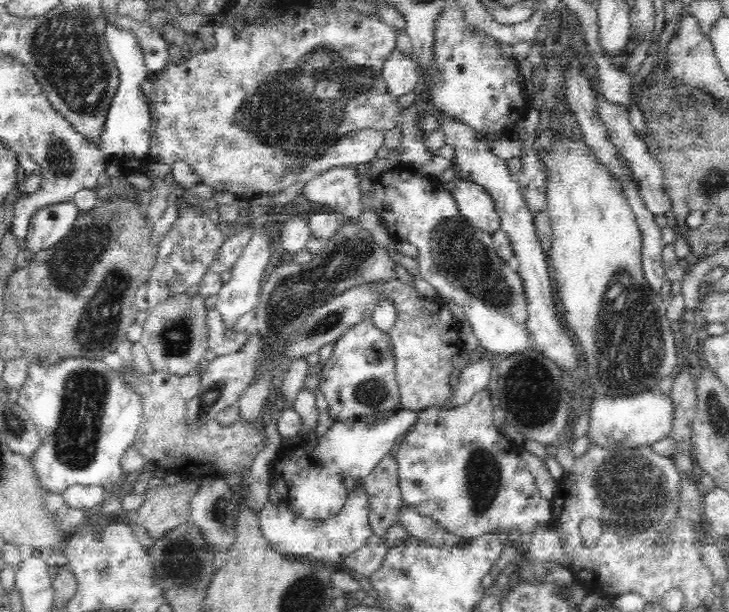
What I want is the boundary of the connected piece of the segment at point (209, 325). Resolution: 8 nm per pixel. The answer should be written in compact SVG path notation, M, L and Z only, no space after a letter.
M212 304L208 306L208 314L206 314L206 330L208 330L208 358L200 362L200 374L204 374L204 370L208 368L210 356L240 352L246 348L250 336L250 328L246 332L234 332L234 328L228 330L226 324L222 322L222 316Z

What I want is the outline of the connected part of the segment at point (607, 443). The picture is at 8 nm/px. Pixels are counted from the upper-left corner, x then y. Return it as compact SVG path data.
M648 390L632 396L606 396L600 398L596 406L596 398L590 406L590 416L588 416L588 442L590 446L600 446L606 450L632 450L632 448L652 448L662 438L668 438L674 426L674 404L670 394L662 394L660 390Z

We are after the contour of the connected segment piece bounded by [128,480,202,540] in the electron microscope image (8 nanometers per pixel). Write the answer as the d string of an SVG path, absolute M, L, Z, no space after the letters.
M200 480L176 482L172 486L158 486L144 492L144 504L136 512L128 512L132 524L140 524L148 530L152 540L162 538L176 526L190 522L192 498L200 488Z

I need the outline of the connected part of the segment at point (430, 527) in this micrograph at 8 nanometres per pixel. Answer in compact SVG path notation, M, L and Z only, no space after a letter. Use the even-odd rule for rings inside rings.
M404 504L398 514L400 514L400 524L404 526L404 530L408 534L412 534L412 538L424 540L428 546L454 548L456 544L460 544L464 540L464 538L454 536L454 534L446 532L444 528L440 528L432 518L420 516L414 508L408 508L408 504Z

